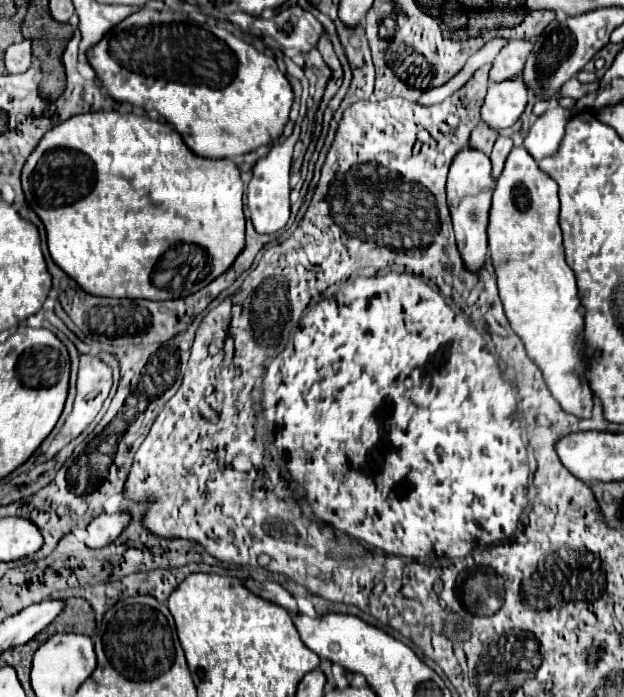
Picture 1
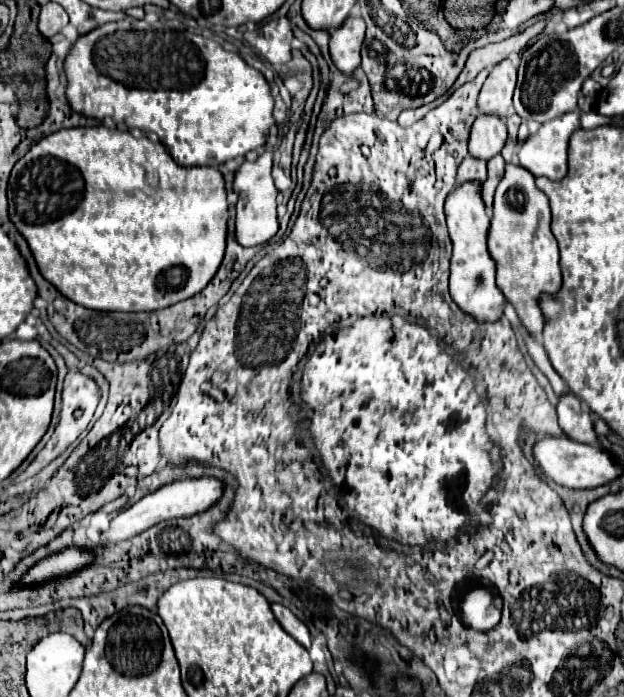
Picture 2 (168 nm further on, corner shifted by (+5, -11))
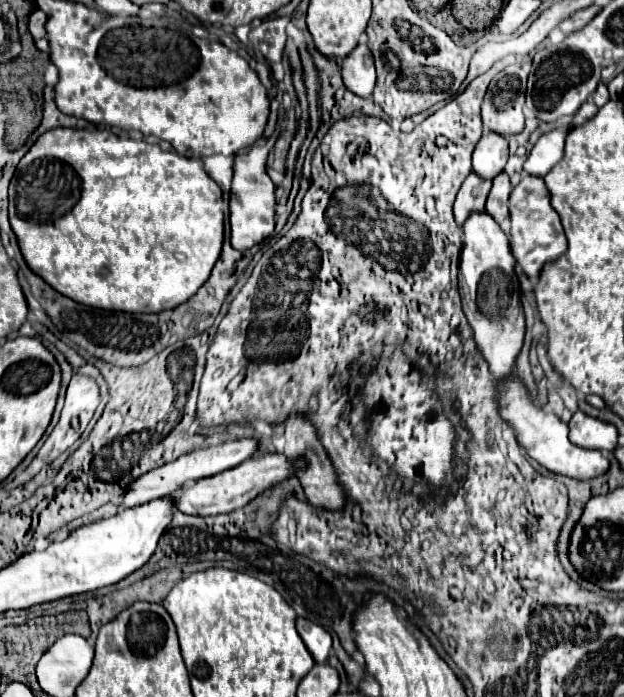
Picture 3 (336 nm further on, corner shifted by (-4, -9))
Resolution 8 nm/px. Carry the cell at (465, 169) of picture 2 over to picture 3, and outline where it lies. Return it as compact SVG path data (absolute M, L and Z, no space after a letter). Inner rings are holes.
M475 171L469 173L469 177L463 181L463 185L457 193L455 205L453 205L453 213L455 213L459 225L463 225L465 219L473 211L483 211L485 209L485 199L487 199L489 189L491 189L491 179L479 177Z

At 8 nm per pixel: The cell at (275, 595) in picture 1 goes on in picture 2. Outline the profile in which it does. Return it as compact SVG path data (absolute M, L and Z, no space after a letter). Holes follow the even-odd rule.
M274 603L274 605L272 605L272 611L274 611L278 623L282 625L282 629L284 629L286 633L290 633L302 647L310 649L312 637L310 637L308 627L306 627L290 609L286 609L284 605L276 605L276 603Z

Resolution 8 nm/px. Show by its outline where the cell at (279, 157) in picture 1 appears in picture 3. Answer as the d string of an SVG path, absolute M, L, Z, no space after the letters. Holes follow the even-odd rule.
M253 147L245 155L235 157L233 167L233 187L231 187L231 245L239 251L251 249L253 245L259 245L263 239L267 239L275 229L275 183L267 175L267 159L269 159L269 147Z

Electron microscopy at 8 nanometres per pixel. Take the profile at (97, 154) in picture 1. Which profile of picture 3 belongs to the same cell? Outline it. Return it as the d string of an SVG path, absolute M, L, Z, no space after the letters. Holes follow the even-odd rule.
M59 127L43 133L27 151L27 155L19 161L17 171L11 179L9 187L9 221L19 239L21 253L27 265L53 285L59 293L73 301L81 301L83 305L93 305L99 309L117 309L129 313L157 313L165 309L175 309L177 305L185 303L189 297L197 293L197 289L209 279L213 265L217 263L223 247L223 233L225 233L225 215L223 215L223 191L221 187L209 177L203 167L201 159L187 159L175 151L163 151L159 145L151 145L145 141L125 139L119 137L115 141L113 133L108 129L71 129Z

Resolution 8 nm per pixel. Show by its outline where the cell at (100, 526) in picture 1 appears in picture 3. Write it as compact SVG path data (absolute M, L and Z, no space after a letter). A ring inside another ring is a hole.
M267 453L267 455L257 455L253 459L247 459L239 463L233 469L227 469L223 473L211 475L197 479L191 487L185 487L179 497L175 497L175 509L185 513L185 515L197 515L197 517L207 517L207 515L219 515L219 513L231 513L235 509L241 509L247 505L253 497L257 497L261 491L271 487L271 483L285 479L289 473L293 473L293 467L303 467L303 461L291 463L283 453Z

